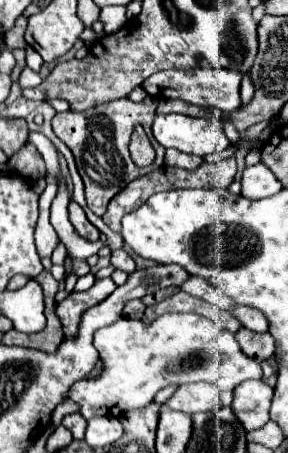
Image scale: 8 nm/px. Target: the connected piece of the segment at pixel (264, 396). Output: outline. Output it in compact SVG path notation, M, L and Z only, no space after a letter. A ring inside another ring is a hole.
M264 380L242 382L234 390L232 410L246 432L262 428L270 420L272 388Z

